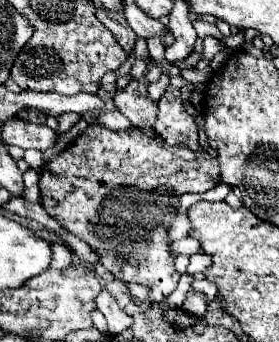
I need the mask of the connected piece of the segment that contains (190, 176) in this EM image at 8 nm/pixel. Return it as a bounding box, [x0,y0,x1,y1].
[39,86,219,302]

